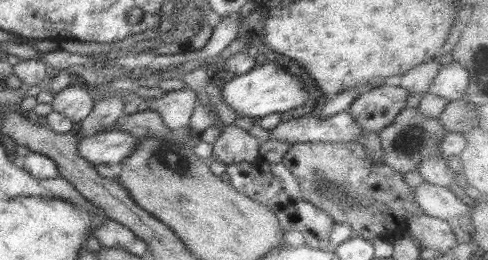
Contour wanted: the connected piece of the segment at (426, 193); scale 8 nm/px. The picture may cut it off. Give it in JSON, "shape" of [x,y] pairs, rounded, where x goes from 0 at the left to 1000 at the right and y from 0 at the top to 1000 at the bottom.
{"shape":[[[867,696],[844,723],[848,769],[857,777],[865,819],[895,842],[918,846],[936,838],[955,846],[961,831],[963,792],[934,762],[934,746],[914,719],[885,712]]]}

